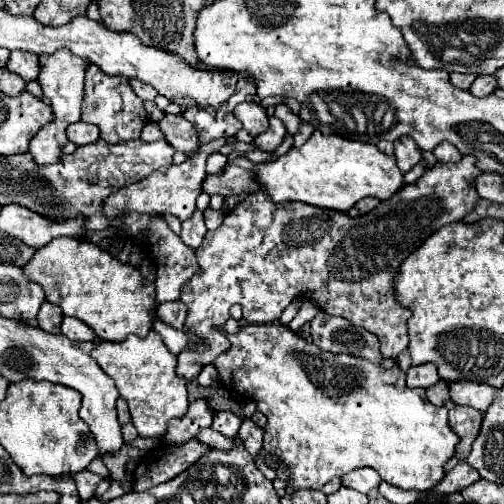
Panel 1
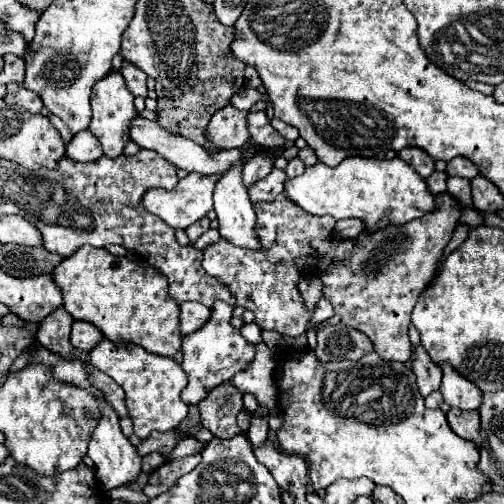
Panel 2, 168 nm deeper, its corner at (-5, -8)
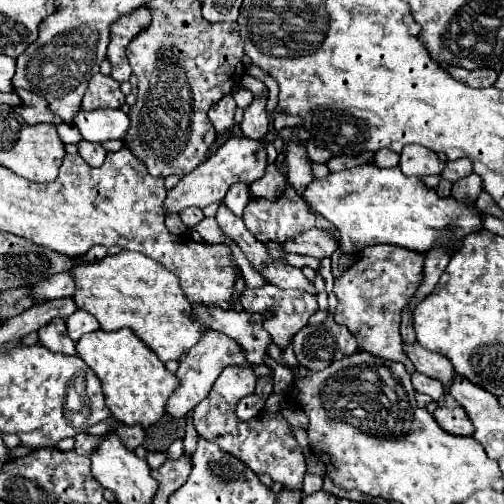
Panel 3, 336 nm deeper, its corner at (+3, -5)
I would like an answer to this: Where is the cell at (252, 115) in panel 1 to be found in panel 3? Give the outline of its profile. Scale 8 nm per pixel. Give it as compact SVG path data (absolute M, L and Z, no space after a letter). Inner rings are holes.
M256 95L254 101L244 109L244 119L240 123L240 131L248 139L262 139L262 135L268 131L266 95Z

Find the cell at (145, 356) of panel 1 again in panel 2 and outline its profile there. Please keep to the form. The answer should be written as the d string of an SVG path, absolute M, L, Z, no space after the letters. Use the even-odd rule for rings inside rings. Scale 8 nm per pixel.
M106 338L88 354L88 358L94 368L108 374L126 392L126 406L134 422L134 434L140 440L148 438L154 430L174 430L188 416L188 404L180 398L180 392L186 386L186 374L172 358L150 354L132 344L128 348L116 348Z

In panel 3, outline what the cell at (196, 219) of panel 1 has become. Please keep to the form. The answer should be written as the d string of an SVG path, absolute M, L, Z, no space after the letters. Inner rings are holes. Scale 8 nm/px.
M188 207L188 209L184 209L184 211L180 211L180 219L182 219L182 223L186 225L186 227L194 227L196 223L200 223L202 221L202 209L198 209L198 207Z

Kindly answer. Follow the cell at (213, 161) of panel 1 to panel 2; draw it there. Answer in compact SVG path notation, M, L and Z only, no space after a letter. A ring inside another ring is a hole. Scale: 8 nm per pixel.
M136 116L136 120L132 120L132 140L142 148L150 148L150 150L158 152L162 158L172 162L176 168L184 168L186 172L198 172L204 176L220 174L220 178L216 182L216 194L214 194L214 212L220 222L220 226L218 226L220 236L240 248L260 248L260 242L256 240L256 234L254 234L254 224L256 224L254 206L252 206L248 192L244 188L244 182L242 182L244 160L242 160L240 150L210 152L210 150L202 148L200 144L196 144L194 140L190 140L186 136L178 136L178 134L166 130L164 126L150 122L142 116Z

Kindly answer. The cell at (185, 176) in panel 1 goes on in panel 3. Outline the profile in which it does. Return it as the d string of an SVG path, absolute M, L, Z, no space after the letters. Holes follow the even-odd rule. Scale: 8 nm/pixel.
M230 137L230 141L226 141L214 155L210 155L200 167L196 167L192 173L184 175L180 179L180 183L168 191L168 197L164 201L164 209L172 211L172 213L180 213L186 207L206 207L210 203L222 201L226 191L234 185L234 183L246 183L252 185L256 179L260 179L266 171L268 165L268 155L266 149L262 147L262 141L254 141L254 139L240 139L240 137Z

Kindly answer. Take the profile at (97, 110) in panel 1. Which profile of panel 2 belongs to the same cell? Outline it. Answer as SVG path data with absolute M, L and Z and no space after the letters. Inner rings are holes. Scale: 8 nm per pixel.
M110 72L102 80L98 80L92 88L92 122L90 132L100 140L104 154L116 158L122 154L126 142L130 142L130 124L136 118L134 96L128 92L124 78L120 72Z

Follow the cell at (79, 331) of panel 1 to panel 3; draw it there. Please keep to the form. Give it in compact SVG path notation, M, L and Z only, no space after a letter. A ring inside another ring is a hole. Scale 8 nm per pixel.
M80 309L66 319L66 325L68 325L68 337L72 341L78 341L82 335L100 329L98 319L86 311L80 311Z

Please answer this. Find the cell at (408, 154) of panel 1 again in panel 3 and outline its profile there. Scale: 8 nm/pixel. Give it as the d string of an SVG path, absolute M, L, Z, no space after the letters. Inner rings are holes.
M406 145L400 155L400 169L408 177L424 177L424 175L440 175L444 169L444 161L430 149L420 145Z

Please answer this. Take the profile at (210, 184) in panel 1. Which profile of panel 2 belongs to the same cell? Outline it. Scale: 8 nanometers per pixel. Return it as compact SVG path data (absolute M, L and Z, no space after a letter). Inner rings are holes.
M274 168L266 178L248 186L248 196L254 204L256 202L272 202L282 192L284 182L286 182L286 172Z

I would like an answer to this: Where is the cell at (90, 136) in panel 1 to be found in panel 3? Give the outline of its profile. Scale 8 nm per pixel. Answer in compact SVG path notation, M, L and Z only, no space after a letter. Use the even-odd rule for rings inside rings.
M80 141L78 143L78 153L90 167L100 167L104 163L104 159L106 159L106 149L100 143Z

